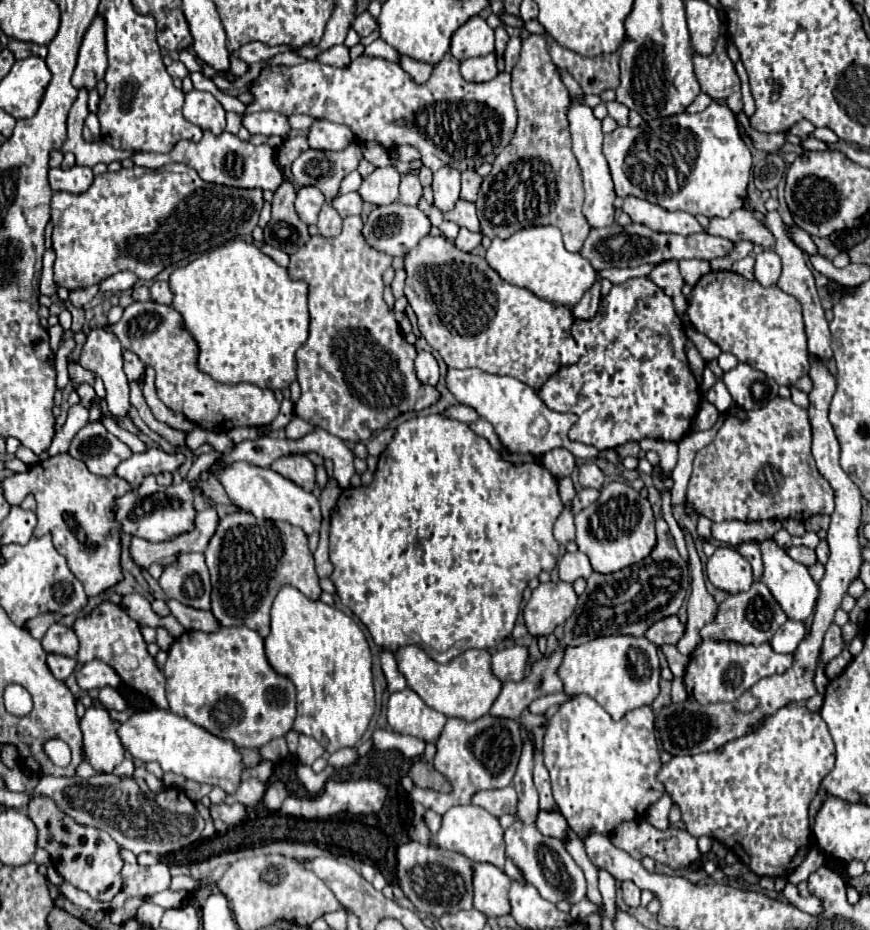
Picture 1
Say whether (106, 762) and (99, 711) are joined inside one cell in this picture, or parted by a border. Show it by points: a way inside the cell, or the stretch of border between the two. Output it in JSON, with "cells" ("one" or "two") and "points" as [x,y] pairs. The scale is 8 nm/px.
{"cells":"one","points":[[103,737]]}

